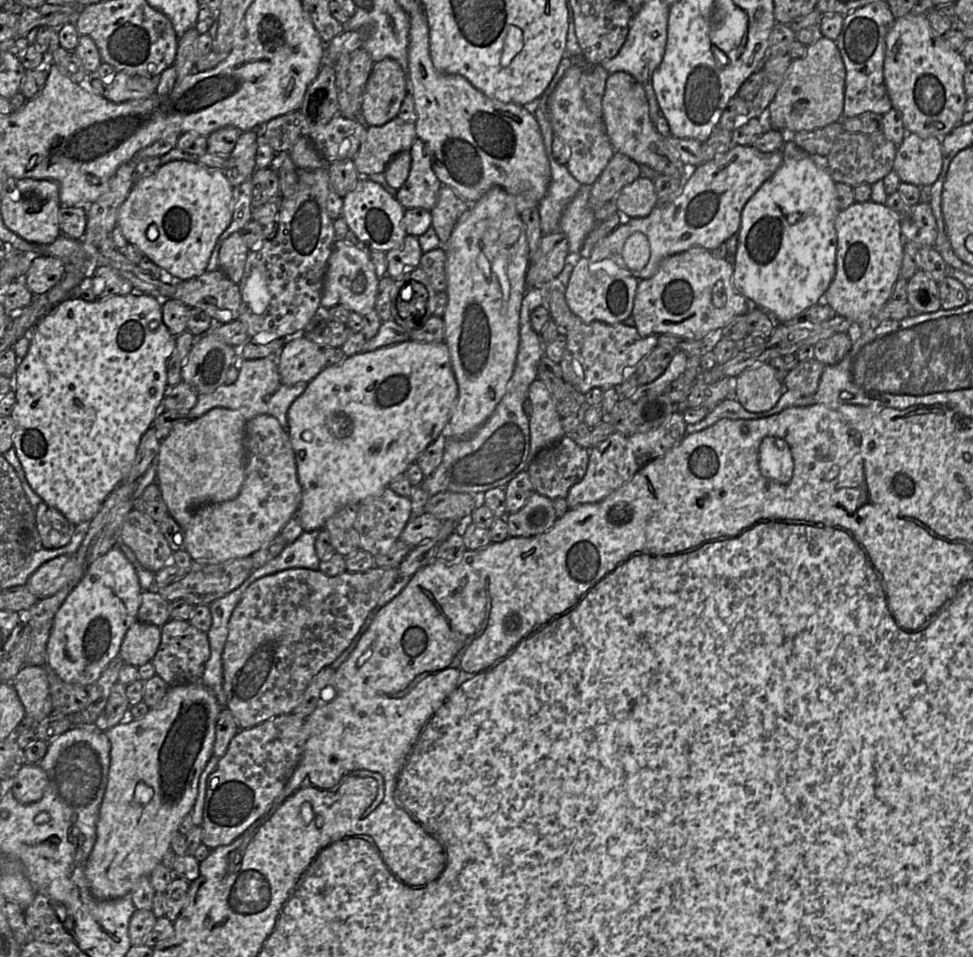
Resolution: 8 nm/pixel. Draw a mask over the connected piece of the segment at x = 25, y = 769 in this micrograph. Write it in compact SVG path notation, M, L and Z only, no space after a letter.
M26 763L13 778L12 793L21 804L39 801L48 786L46 772L38 764Z

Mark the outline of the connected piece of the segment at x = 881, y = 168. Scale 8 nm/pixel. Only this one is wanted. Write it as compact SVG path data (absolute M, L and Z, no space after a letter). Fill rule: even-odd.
M844 131L837 137L826 156L828 172L835 183L846 183L852 187L862 183L872 185L878 180L883 180L893 169L897 147L882 133L863 134Z

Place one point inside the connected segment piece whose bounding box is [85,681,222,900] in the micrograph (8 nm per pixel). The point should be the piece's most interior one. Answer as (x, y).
(155, 762)

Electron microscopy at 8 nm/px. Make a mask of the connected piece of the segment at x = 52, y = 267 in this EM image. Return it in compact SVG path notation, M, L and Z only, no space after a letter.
M54 256L34 258L30 269L22 279L34 295L41 295L52 289L63 277L65 264Z

